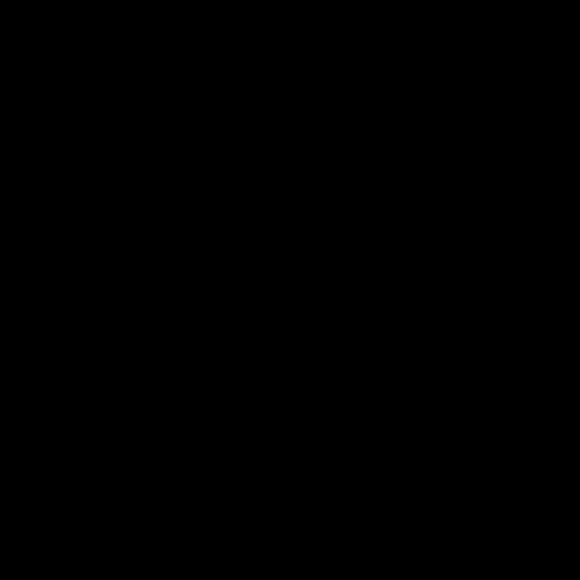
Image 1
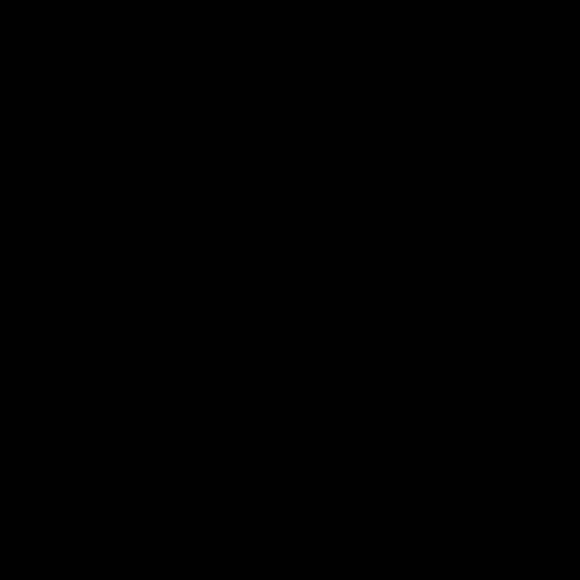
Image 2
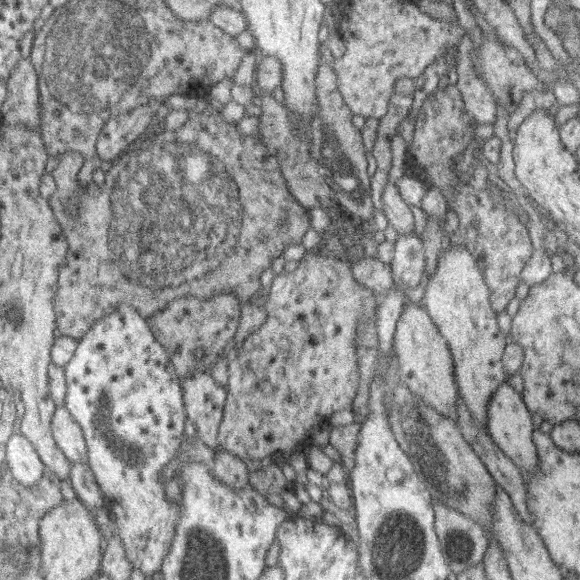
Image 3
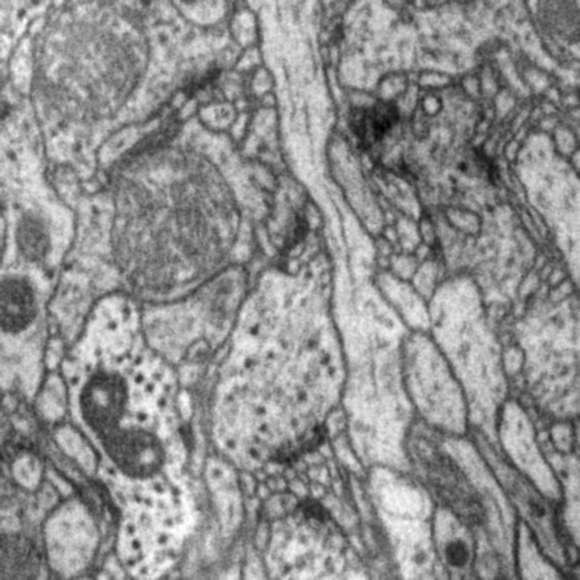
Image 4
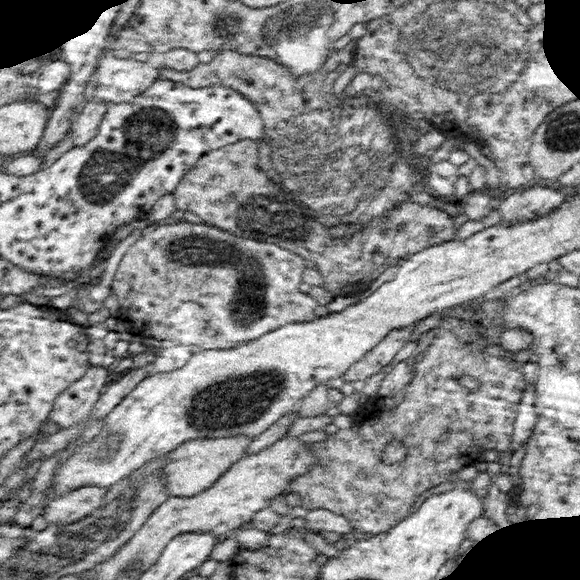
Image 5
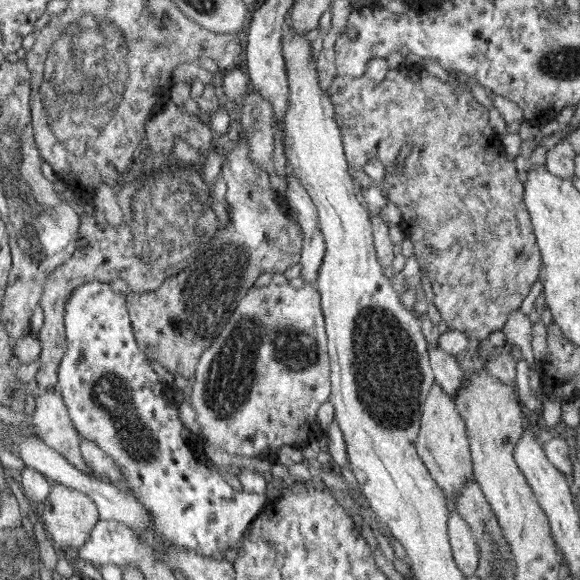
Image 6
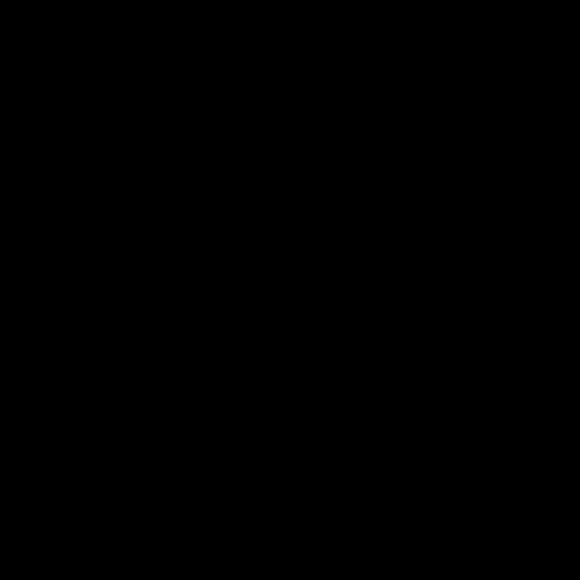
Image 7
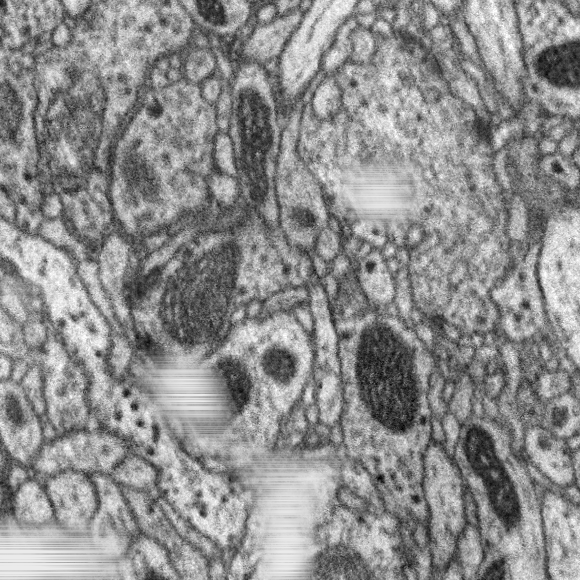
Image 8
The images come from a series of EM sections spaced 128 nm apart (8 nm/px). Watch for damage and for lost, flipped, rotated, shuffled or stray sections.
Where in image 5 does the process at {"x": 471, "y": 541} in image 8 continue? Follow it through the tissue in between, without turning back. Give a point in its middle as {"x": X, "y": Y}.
{"x": 76, "y": 505}

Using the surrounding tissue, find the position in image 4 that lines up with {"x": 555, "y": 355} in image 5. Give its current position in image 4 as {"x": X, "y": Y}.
{"x": 409, "y": 44}

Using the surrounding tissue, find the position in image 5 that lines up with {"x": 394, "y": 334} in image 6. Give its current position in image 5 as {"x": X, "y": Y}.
{"x": 269, "y": 401}

